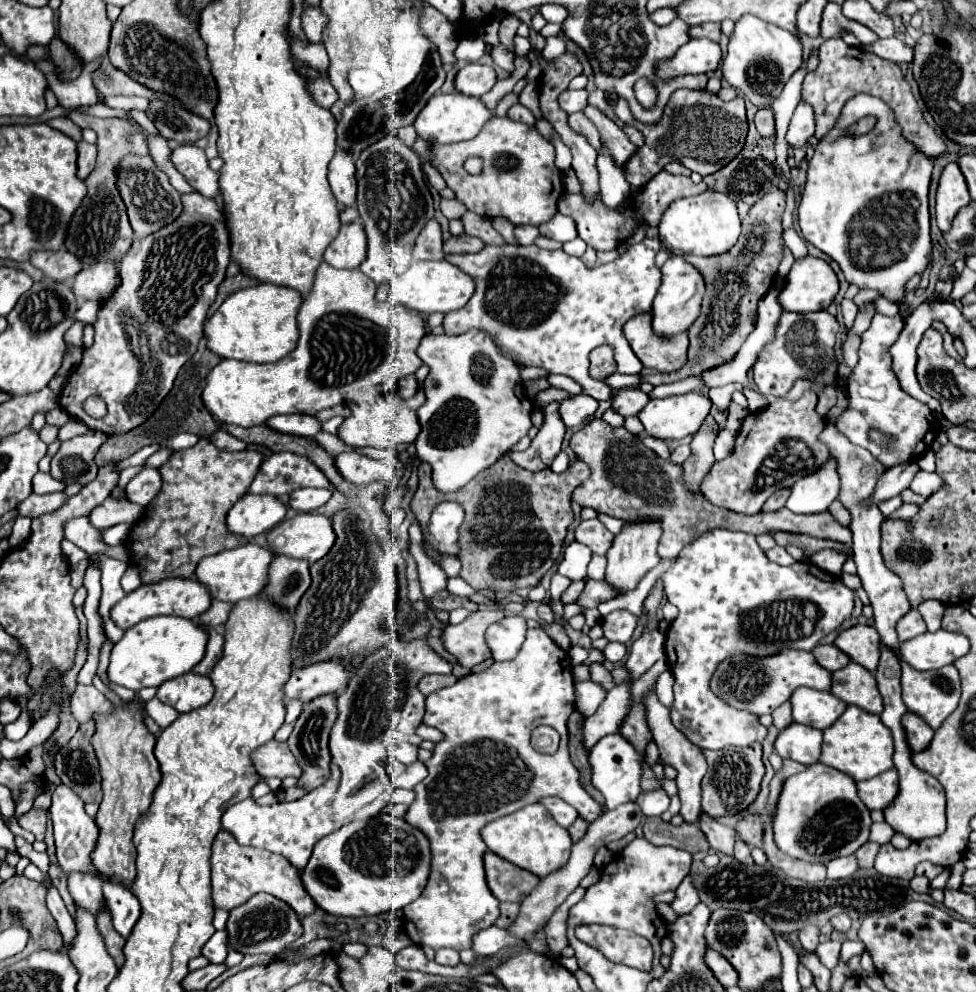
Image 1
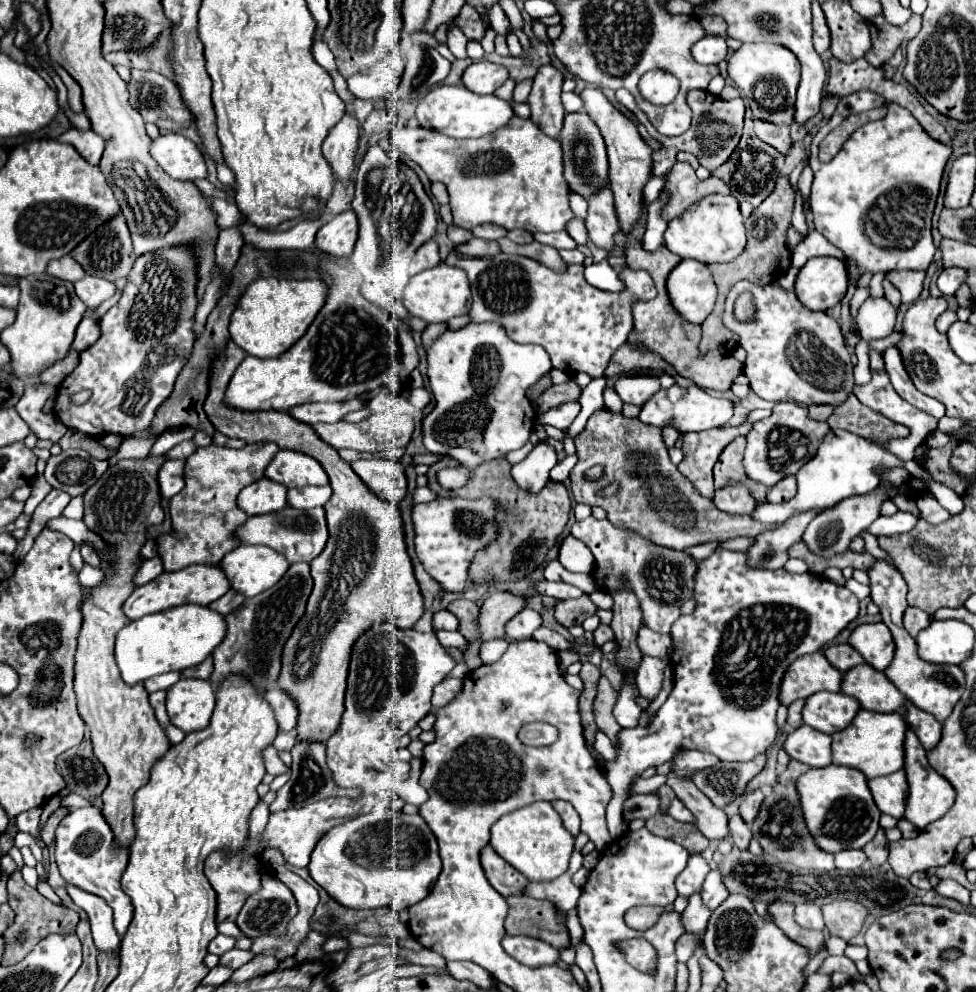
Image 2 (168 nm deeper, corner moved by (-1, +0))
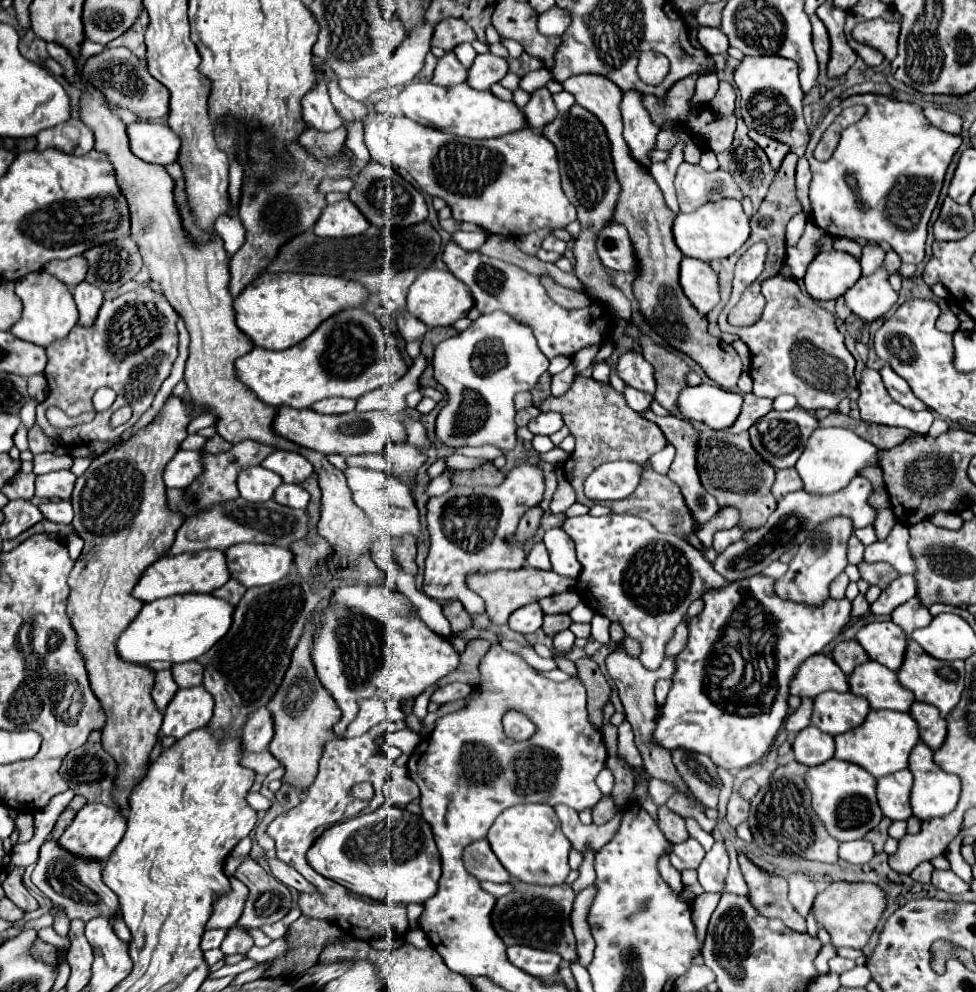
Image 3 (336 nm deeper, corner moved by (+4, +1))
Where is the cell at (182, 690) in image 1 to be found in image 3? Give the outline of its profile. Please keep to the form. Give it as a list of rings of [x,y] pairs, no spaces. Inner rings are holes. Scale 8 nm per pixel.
[[[203,685],[179,689],[163,715],[161,733],[173,735],[175,739],[207,725],[213,713],[213,697]]]

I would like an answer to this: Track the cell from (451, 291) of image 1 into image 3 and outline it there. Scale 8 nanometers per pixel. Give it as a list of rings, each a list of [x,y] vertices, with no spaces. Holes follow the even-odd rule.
[[[429,267],[423,273],[419,273],[413,285],[409,287],[407,311],[419,321],[423,321],[427,327],[449,327],[457,319],[465,317],[471,307],[473,307],[473,297],[467,285],[463,285],[463,281],[459,281],[451,271],[445,269]]]

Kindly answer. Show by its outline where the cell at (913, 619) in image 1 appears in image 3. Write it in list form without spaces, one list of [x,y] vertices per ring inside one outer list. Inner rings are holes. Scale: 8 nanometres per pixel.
[[[917,597],[909,599],[907,603],[899,605],[893,613],[891,613],[891,619],[895,625],[899,625],[905,635],[911,635],[913,629],[919,629],[919,627],[927,627],[931,623],[931,615],[929,611],[919,603]]]

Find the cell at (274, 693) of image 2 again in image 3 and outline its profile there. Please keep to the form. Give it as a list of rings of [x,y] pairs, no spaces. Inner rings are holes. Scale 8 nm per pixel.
[[[263,705],[257,711],[253,711],[247,717],[247,723],[243,725],[243,749],[245,751],[263,751],[269,747],[271,739],[275,735],[275,723],[271,717],[271,711]]]

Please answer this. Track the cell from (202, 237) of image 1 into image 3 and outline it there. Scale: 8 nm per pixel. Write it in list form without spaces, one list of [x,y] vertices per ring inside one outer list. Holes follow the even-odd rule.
[[[143,285],[117,299],[105,301],[93,327],[75,325],[75,329],[71,329],[71,333],[63,341],[55,341],[55,345],[49,345],[49,363],[45,367],[49,395],[41,405],[37,405],[37,423],[41,425],[45,435],[61,445],[87,445],[91,441],[113,441],[127,427],[131,427],[151,407],[161,383],[171,375],[171,367],[179,353],[179,333],[175,327],[177,321],[179,315],[169,305],[167,297]],[[101,387],[111,387],[117,393],[115,403],[107,411],[93,409],[91,397]],[[125,405],[133,409],[133,417],[125,425],[111,429],[109,417],[105,413],[113,413],[115,409]],[[49,407],[59,407],[69,417],[77,417],[89,411],[93,411],[95,417],[89,423],[61,431],[47,421],[45,413]]]

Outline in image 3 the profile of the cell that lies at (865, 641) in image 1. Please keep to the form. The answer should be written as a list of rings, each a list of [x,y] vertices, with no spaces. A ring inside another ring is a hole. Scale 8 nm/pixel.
[[[869,623],[857,631],[855,639],[871,657],[871,661],[885,665],[891,671],[897,671],[901,667],[907,635],[895,623]]]

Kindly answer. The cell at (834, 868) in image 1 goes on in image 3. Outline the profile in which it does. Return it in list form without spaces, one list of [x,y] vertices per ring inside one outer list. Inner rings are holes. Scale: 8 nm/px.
[[[847,841],[839,845],[839,859],[853,863],[853,865],[861,865],[867,863],[873,857],[873,845],[869,841]]]

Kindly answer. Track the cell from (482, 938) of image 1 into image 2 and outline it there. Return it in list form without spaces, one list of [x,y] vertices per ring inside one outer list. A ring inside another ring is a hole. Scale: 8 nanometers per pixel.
[[[506,936],[502,940],[504,950],[522,964],[528,966],[550,966],[560,960],[560,952],[546,942],[528,936]]]

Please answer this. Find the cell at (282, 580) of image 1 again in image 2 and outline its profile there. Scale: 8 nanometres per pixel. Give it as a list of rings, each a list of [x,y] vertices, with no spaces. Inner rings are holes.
[[[306,562],[292,564],[290,570],[280,578],[274,588],[264,590],[258,596],[248,598],[242,606],[226,616],[228,634],[224,642],[212,652],[214,672],[210,676],[212,684],[224,682],[230,674],[246,678],[260,694],[278,682],[280,666],[282,666],[282,650],[284,642],[290,638],[294,626],[304,616],[308,596],[312,592],[312,576],[310,566]]]

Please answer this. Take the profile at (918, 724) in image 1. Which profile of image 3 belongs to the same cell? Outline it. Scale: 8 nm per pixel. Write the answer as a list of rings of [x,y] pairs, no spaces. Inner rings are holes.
[[[913,703],[909,709],[909,715],[919,725],[921,741],[929,745],[933,751],[939,749],[947,735],[947,725],[945,725],[945,719],[939,715],[939,711],[927,703]]]

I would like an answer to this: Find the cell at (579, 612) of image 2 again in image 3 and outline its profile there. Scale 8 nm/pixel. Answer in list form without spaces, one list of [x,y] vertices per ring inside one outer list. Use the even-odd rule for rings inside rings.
[[[559,613],[559,615],[545,615],[545,619],[543,619],[543,629],[545,629],[547,635],[553,637],[553,635],[557,635],[559,631],[569,629],[571,623],[573,623],[571,617],[565,615],[565,613]]]

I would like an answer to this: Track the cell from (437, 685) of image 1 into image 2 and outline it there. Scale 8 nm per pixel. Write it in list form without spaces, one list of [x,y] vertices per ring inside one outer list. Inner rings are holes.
[[[446,678],[442,680],[436,688],[434,688],[434,696],[432,696],[432,706],[434,710],[446,706],[448,702],[452,702],[462,690],[462,680],[458,678]]]

